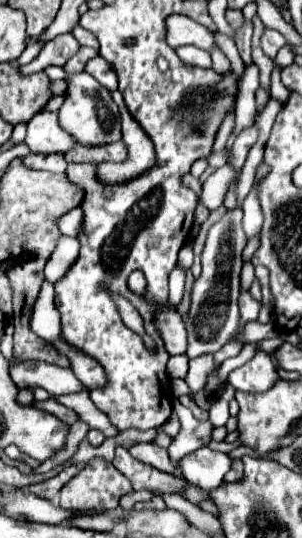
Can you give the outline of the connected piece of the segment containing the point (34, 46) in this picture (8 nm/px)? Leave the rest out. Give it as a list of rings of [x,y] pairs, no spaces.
[[[30,39],[30,43],[28,43],[28,49],[24,51],[24,55],[16,61],[20,67],[22,65],[28,65],[36,55],[38,55],[38,51],[40,51],[40,47],[42,47],[42,43],[38,41],[38,39]]]

